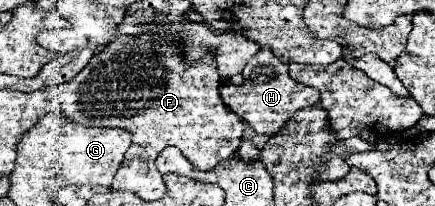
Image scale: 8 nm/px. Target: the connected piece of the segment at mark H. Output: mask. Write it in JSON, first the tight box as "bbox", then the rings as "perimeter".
{"bbox":[219,46,319,134],"perimeter":[[[263,46],[247,64],[245,64],[245,78],[243,84],[233,86],[219,86],[219,96],[223,98],[223,102],[237,114],[241,116],[255,132],[259,134],[279,134],[285,128],[285,122],[301,108],[307,106],[315,106],[319,102],[319,90],[315,90],[313,86],[303,86],[295,80],[291,80],[289,70],[287,70],[287,62],[283,62],[281,58],[277,58],[271,48]]]}

